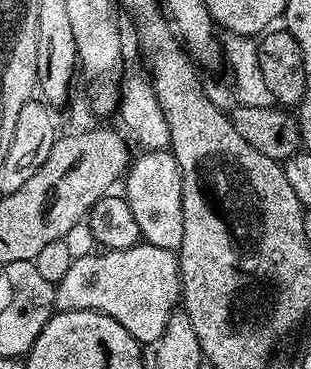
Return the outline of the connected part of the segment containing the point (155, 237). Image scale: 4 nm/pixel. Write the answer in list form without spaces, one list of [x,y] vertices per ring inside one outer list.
[[[146,150],[131,163],[124,176],[124,195],[132,214],[140,225],[142,240],[152,246],[177,250],[184,238],[184,206],[182,205],[182,175],[173,152]]]

